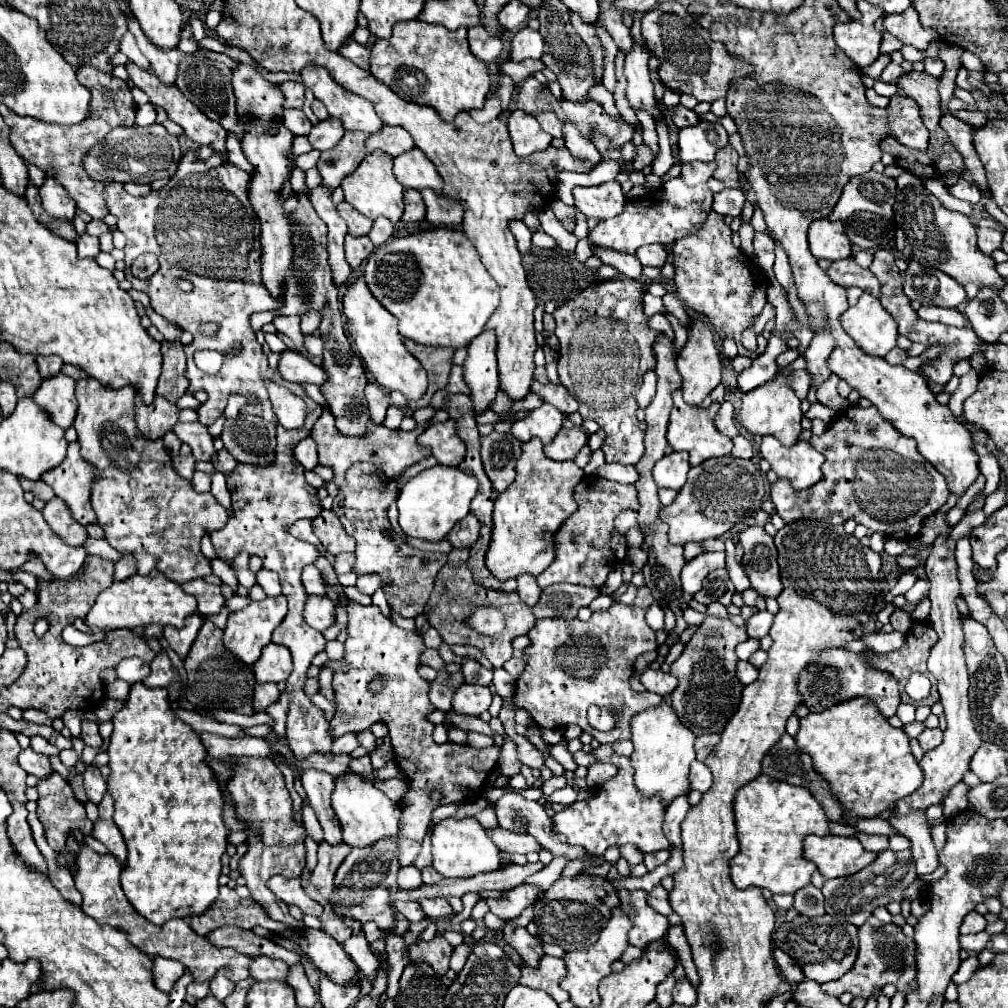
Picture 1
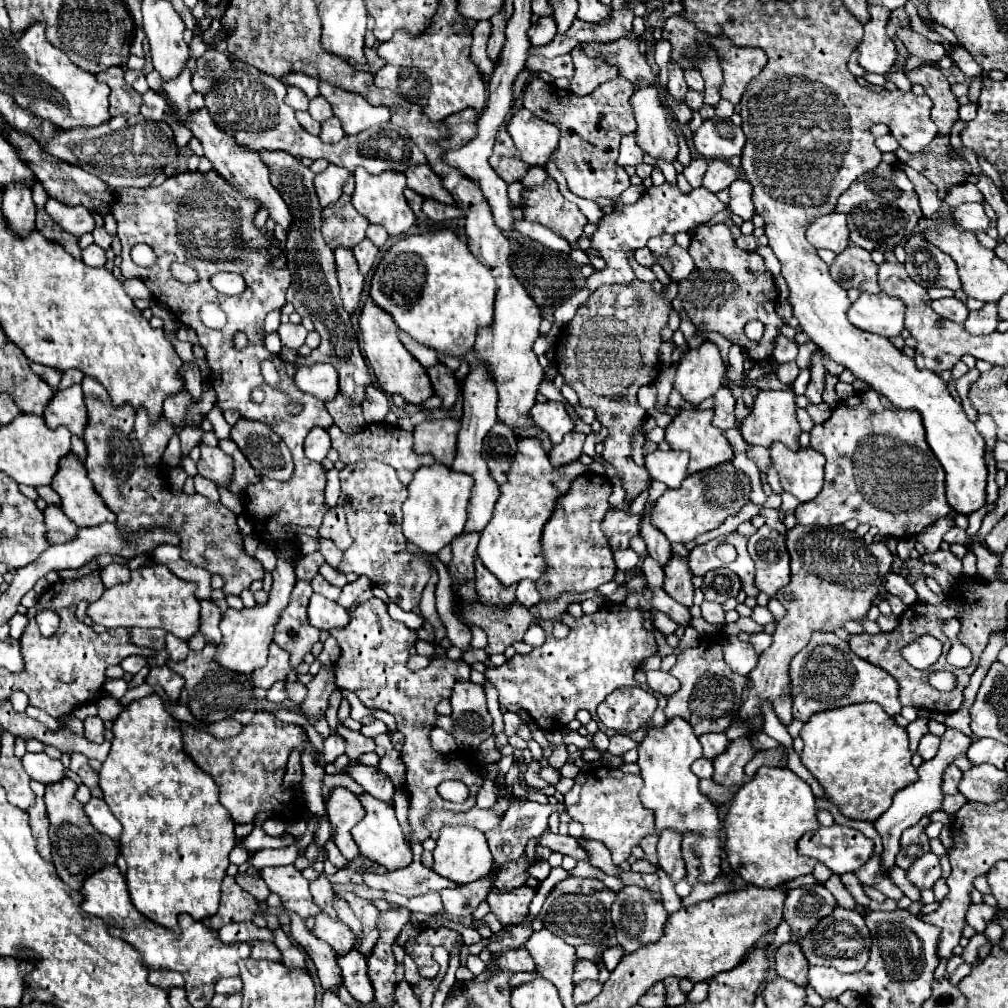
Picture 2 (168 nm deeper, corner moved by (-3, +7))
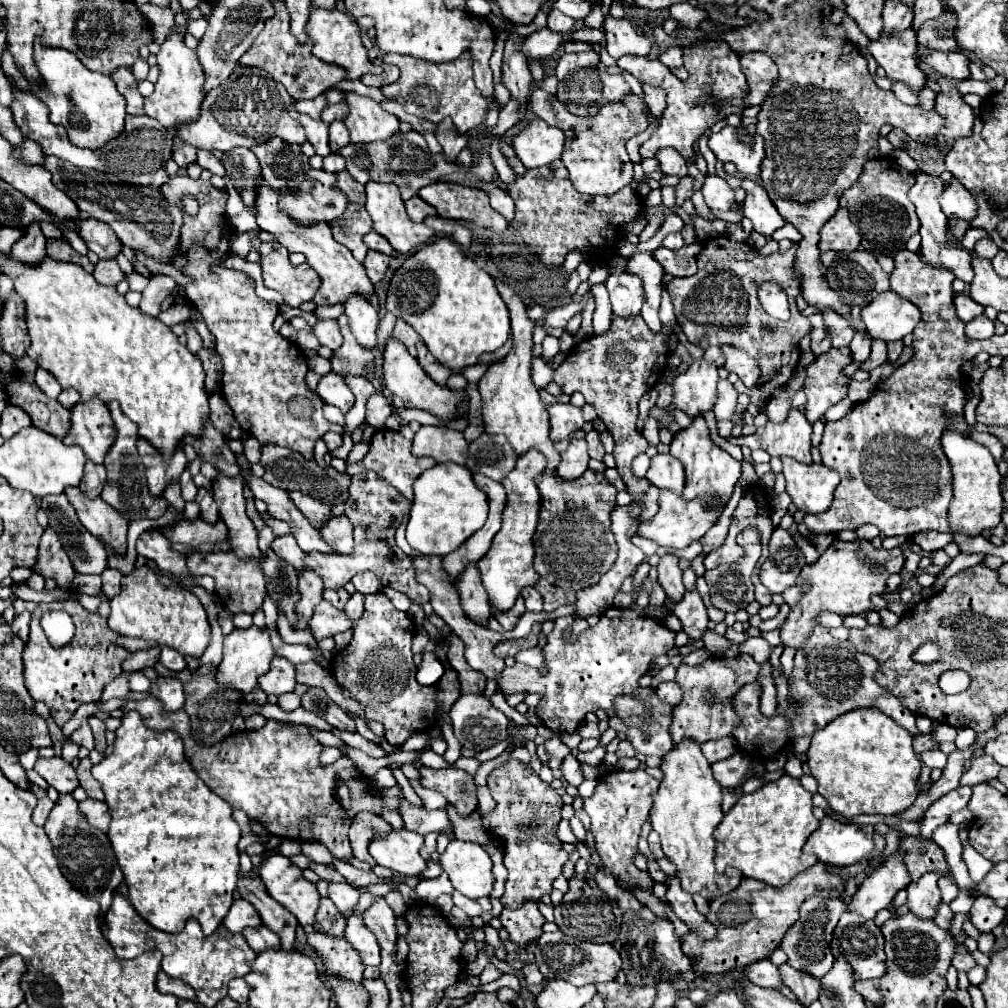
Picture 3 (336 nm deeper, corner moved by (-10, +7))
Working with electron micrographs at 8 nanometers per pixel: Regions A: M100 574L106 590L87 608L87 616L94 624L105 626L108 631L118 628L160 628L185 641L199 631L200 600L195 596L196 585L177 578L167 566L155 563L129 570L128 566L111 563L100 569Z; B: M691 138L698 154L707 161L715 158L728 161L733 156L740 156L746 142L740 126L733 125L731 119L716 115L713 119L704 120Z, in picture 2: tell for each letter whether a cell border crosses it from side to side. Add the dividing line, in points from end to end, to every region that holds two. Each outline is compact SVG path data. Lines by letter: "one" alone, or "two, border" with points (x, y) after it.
A: two, border (130, 570), (129, 579), (126, 582), (112, 585), (106, 589)
B: one

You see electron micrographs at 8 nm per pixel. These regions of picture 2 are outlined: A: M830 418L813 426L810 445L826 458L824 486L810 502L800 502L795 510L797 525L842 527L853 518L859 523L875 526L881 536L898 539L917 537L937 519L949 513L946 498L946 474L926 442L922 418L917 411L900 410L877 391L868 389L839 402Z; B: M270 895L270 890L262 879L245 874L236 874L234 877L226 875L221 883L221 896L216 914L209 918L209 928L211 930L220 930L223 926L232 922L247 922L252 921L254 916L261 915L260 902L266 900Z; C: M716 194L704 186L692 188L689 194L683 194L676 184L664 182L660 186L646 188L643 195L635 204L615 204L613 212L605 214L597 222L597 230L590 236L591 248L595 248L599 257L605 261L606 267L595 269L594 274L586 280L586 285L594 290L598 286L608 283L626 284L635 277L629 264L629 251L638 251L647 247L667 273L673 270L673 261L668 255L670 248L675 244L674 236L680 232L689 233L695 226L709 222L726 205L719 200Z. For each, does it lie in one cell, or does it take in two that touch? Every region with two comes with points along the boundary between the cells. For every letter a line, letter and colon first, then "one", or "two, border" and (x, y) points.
A: one
B: two, border (234, 877), (246, 890), (259, 902)
C: two, border (674, 235), (662, 233), (653, 236), (646, 243), (646, 246)

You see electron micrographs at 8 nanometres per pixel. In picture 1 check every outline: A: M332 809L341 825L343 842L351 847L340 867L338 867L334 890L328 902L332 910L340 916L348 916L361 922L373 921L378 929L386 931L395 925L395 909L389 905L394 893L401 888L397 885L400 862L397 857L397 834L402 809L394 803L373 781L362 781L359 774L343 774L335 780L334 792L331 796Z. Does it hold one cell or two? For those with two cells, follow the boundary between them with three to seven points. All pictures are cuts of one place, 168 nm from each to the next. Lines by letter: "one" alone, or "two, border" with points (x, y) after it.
A: two, border (395, 837), (378, 840), (371, 846), (351, 848)

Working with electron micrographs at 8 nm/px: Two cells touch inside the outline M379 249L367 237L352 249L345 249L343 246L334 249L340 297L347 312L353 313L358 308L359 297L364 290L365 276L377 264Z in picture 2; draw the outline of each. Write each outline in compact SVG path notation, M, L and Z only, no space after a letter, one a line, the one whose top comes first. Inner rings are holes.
M365 237L362 242L353 246L352 254L357 260L359 272L365 277L372 267L377 264L376 258L379 253L379 249L376 244L373 244L369 238Z
M337 246L334 249L336 275L340 285L340 297L347 312L353 313L360 304L365 277L359 272L352 249Z

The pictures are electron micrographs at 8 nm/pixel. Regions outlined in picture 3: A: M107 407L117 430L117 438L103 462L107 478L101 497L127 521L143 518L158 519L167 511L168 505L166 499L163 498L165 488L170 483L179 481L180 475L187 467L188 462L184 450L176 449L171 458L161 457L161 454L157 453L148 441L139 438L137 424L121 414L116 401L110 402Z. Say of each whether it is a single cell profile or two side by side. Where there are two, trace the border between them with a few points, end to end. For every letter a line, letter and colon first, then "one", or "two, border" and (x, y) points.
A: two, border (139, 438), (136, 442), (136, 448), (143, 465), (147, 489), (156, 497), (162, 497)

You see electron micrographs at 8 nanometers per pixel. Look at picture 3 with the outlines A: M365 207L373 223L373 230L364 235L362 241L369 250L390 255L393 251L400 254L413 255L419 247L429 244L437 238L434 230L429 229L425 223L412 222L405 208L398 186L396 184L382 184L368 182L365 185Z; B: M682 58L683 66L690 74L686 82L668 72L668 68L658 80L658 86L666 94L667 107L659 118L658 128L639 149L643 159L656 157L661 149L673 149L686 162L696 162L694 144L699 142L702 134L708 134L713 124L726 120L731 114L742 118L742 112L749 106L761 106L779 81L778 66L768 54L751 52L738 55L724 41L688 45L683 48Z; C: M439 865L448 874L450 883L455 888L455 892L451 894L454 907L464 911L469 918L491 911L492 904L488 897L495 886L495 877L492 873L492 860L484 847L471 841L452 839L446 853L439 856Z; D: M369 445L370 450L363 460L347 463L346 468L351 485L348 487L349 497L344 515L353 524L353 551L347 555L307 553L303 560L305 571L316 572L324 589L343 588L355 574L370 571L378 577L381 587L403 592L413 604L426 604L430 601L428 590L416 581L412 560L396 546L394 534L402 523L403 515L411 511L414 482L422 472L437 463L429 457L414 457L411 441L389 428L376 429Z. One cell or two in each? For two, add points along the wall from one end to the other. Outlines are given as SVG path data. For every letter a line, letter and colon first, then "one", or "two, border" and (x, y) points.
A: two, border (373, 230), (377, 231), (393, 250)
B: two, border (740, 55), (740, 68), (748, 84), (745, 99), (748, 106)
C: two, border (455, 891), (460, 891), (472, 899), (482, 896), (487, 897)
D: two, border (350, 476), (358, 472), (372, 471), (411, 501)

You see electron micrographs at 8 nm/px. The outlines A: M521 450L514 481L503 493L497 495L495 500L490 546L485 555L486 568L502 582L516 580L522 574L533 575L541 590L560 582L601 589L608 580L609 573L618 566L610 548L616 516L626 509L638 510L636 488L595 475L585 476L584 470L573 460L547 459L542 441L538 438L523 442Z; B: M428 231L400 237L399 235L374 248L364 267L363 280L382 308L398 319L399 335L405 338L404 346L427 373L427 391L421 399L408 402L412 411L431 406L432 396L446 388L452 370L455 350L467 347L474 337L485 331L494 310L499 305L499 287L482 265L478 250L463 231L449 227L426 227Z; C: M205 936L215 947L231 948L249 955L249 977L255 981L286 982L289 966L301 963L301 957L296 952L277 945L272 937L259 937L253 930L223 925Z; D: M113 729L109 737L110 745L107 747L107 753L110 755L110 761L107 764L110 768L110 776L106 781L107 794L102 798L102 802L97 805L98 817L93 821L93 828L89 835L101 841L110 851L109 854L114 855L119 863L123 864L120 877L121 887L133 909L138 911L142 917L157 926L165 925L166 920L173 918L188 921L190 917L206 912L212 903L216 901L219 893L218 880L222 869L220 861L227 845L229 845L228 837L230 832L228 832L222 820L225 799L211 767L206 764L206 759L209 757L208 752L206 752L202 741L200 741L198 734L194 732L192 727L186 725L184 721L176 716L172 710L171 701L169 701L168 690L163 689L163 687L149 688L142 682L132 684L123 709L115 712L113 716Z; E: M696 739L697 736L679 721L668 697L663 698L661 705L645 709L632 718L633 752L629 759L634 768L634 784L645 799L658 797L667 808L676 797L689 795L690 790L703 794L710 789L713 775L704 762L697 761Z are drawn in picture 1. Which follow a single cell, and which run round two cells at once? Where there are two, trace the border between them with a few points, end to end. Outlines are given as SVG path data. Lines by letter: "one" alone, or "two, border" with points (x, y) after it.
A: two, border (585, 476), (572, 493), (575, 510), (553, 535), (553, 559), (535, 576)
B: two, border (406, 339), (410, 338), (420, 344), (446, 346), (454, 350)
C: two, border (251, 958), (257, 954), (263, 954), (281, 959), (289, 965)
D: two, border (107, 794), (113, 799), (112, 820), (123, 837), (127, 850), (124, 864)
E: two, border (696, 760), (689, 766), (688, 770), (688, 784), (691, 789)

